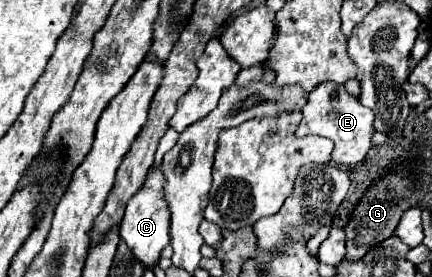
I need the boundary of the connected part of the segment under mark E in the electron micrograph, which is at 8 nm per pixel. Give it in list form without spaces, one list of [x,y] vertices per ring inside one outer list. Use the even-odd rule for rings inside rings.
[[[323,82],[323,84],[315,86],[315,90],[311,90],[309,100],[303,106],[301,114],[303,114],[303,118],[301,118],[295,134],[299,134],[299,136],[317,134],[317,136],[325,136],[325,138],[333,140],[335,148],[331,152],[331,162],[335,162],[339,166],[355,166],[367,156],[367,152],[371,148],[371,136],[375,132],[375,128],[373,128],[375,114],[371,110],[367,110],[359,102],[359,98],[351,96],[343,84]]]

